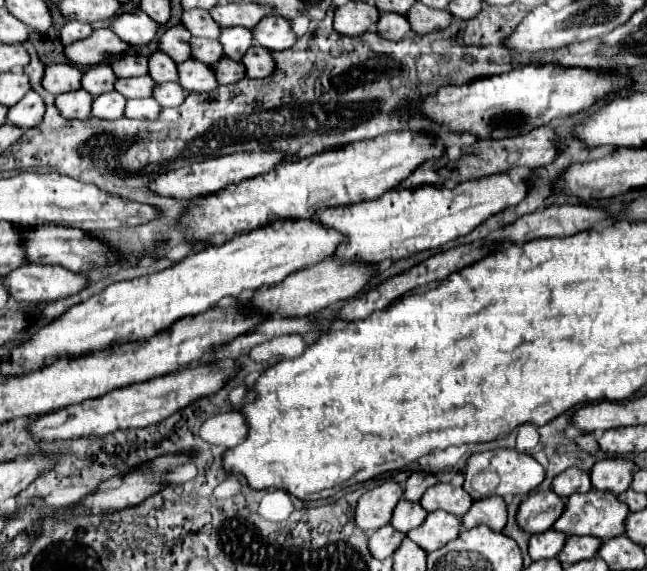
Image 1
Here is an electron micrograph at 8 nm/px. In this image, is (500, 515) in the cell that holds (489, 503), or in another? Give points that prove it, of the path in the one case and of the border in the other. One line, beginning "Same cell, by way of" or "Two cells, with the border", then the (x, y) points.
Same cell, by way of (496, 508)

